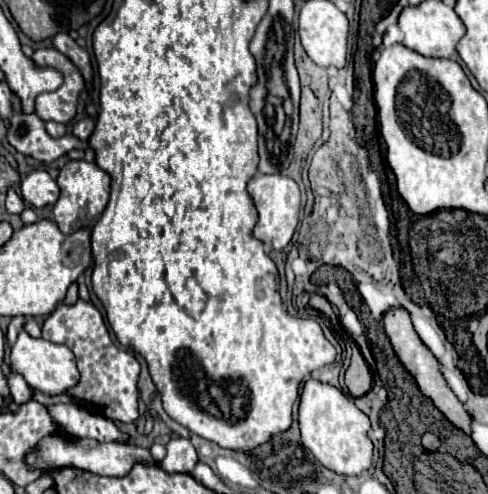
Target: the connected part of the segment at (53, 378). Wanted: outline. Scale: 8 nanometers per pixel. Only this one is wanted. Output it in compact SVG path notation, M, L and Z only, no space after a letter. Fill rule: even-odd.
M20 331L16 343L12 345L10 365L16 373L20 373L26 383L34 389L42 389L48 395L58 395L72 387L78 381L78 369L72 351L66 345L56 345L42 337L30 337L26 331Z

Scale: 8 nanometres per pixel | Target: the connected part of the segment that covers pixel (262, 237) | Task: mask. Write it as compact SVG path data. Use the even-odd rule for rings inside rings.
M254 175L248 183L248 193L258 211L258 221L252 229L252 235L262 243L272 245L272 249L284 249L290 243L298 225L300 191L296 181L284 175Z

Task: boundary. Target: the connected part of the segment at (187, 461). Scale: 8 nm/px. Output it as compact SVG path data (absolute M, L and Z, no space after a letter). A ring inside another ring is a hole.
M174 437L168 445L168 455L162 463L158 463L166 473L190 473L196 463L198 463L198 455L194 445L184 439L184 437Z

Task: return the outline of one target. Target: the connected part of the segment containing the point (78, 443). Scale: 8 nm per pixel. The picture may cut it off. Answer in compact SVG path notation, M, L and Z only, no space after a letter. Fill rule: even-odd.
M46 437L42 443L36 447L36 451L30 455L28 463L30 467L40 467L40 469L50 469L50 467L78 467L106 475L110 477L122 477L130 471L134 463L154 463L152 455L148 449L138 447L138 445L118 445L118 443L94 443L92 439L64 439L64 437Z

